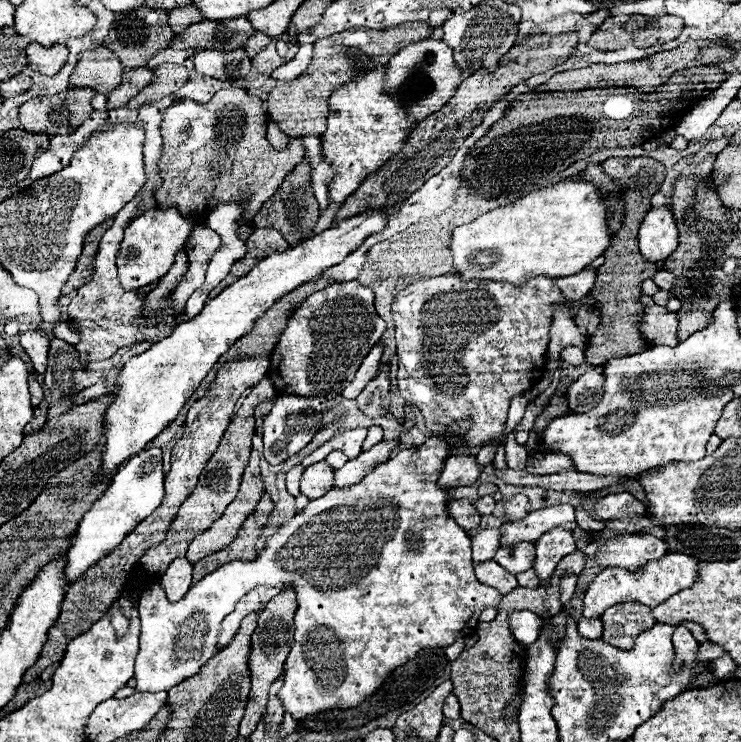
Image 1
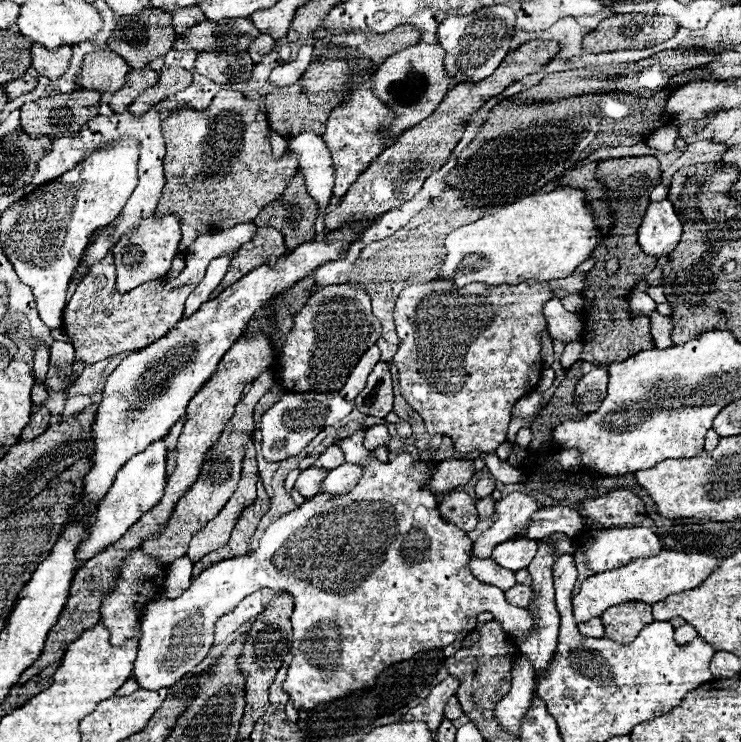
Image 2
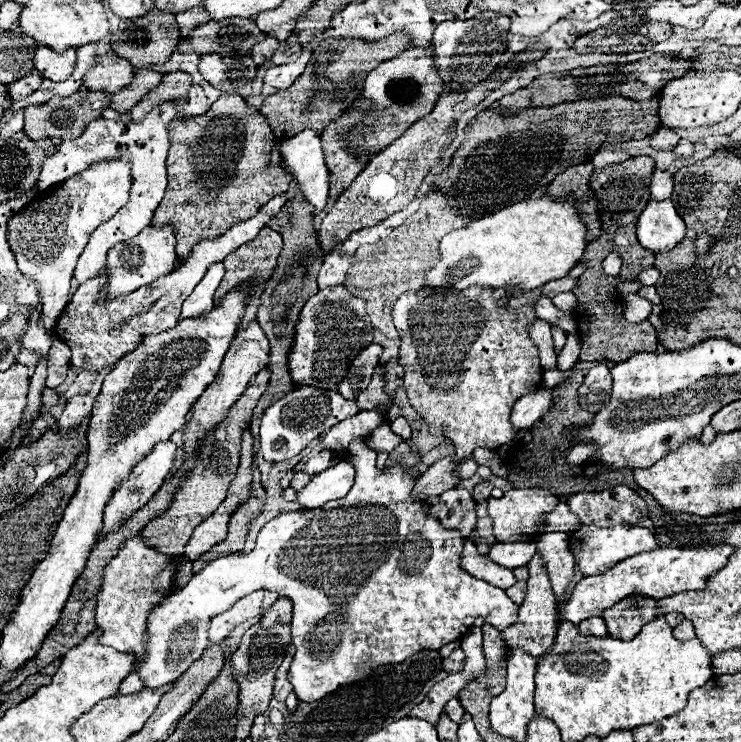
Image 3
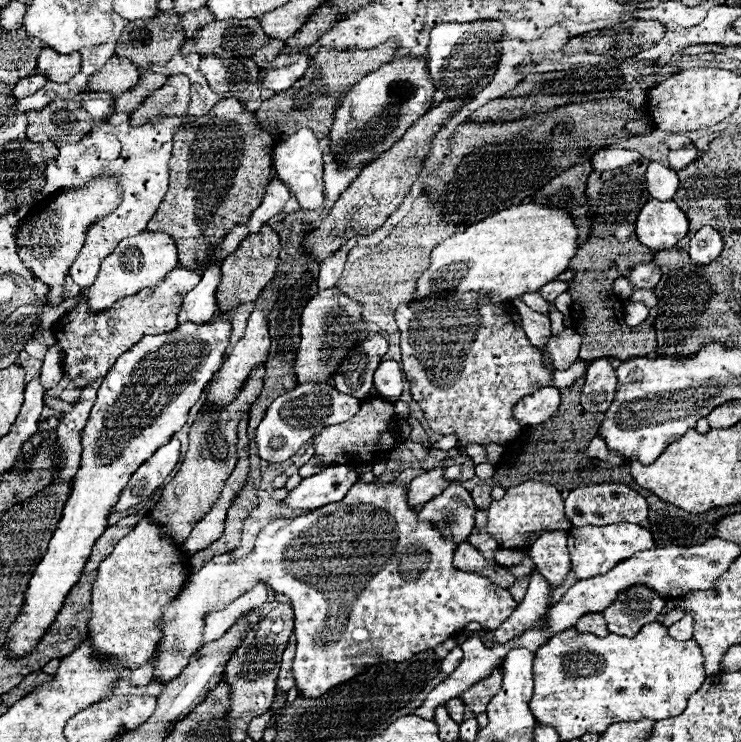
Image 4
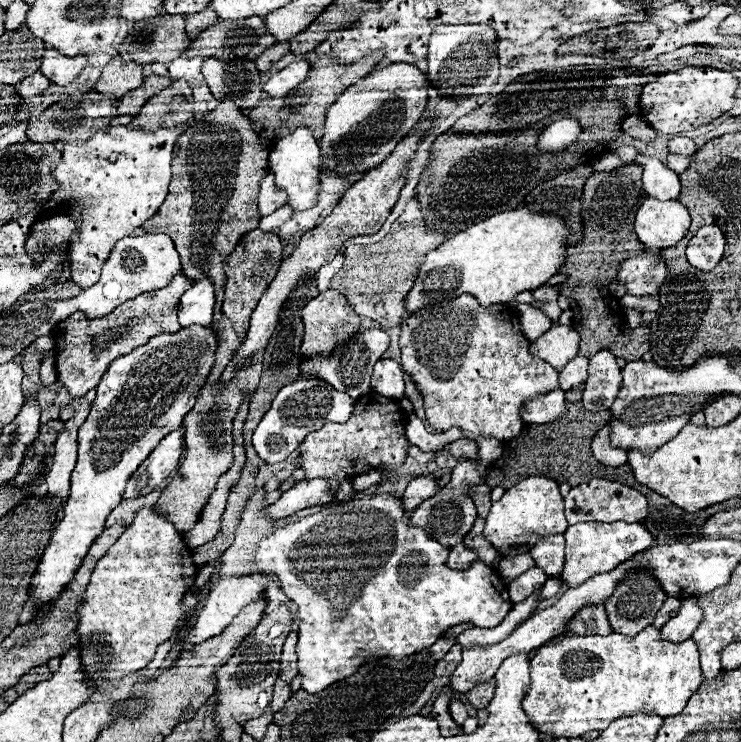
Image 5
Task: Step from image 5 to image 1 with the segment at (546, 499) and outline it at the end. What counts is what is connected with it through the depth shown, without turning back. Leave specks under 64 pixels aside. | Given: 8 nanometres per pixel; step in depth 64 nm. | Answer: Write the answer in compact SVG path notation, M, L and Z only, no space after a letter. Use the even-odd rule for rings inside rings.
M518 494L518 496L512 496L504 502L504 508L506 508L506 520L508 522L516 522L516 520L522 520L526 514L528 514L528 498L524 494ZM480 530L476 536L472 536L472 562L482 564L494 558L496 550L498 550L498 540L500 540L500 532L498 530Z

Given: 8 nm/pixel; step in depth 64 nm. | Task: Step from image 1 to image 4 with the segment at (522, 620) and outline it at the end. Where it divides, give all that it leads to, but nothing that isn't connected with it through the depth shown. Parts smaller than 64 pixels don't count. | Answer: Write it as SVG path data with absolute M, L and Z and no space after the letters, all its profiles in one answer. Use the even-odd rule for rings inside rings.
M372 462L360 464L356 472L360 476L364 472L368 474L362 476L364 482L358 478L344 500L310 510L304 516L276 518L258 534L256 546L246 558L234 560L230 554L216 556L202 570L188 576L180 594L162 610L162 640L156 644L152 656L154 682L162 684L176 678L196 650L202 648L204 618L208 612L228 606L236 596L242 596L258 582L288 596L294 606L296 658L292 676L304 698L318 698L336 684L344 684L360 672L366 672L372 664L408 660L408 656L416 652L436 648L444 640L464 632L464 626L470 622L480 622L482 628L496 630L512 616L518 604L506 588L500 588L478 574L462 572L452 564L458 544L444 538L432 522L418 520L418 510L408 504L408 486L372 482L376 478L372 474Z

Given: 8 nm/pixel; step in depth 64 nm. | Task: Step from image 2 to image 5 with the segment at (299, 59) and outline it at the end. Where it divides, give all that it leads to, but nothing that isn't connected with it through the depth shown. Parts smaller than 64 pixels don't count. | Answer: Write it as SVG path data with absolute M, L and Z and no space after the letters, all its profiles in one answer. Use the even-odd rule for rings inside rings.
M300 60L300 62L292 62L290 66L286 66L280 72L274 72L270 76L270 80L264 84L264 90L272 96L272 98L280 98L286 96L292 88L296 88L296 84L300 84L300 80L304 80L304 76L310 70L310 62L308 60Z

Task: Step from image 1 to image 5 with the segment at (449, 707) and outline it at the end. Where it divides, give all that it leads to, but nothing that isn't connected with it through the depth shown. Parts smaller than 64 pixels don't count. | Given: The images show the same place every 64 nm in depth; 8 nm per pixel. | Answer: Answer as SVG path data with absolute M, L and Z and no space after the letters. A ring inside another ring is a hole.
M452 700L452 702L450 702L450 714L452 714L452 718L454 718L458 724L464 724L464 720L468 718L466 704L462 704L460 700Z

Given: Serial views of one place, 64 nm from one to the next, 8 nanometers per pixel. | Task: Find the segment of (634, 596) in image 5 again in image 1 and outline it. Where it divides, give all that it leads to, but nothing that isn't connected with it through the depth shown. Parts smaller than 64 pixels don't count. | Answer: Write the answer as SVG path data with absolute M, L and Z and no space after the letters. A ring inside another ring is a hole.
M622 602L610 606L602 616L602 640L620 650L630 650L636 636L656 624L652 610L640 602Z

